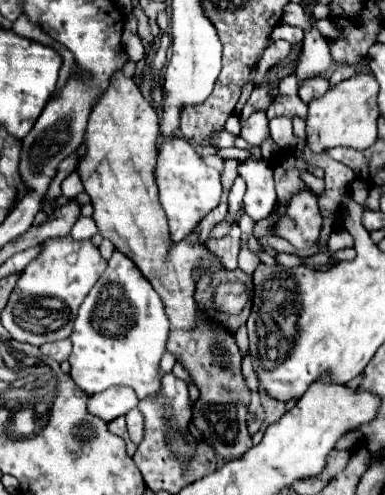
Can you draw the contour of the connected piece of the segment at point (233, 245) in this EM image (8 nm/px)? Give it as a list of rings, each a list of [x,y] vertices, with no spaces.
[[[233,221],[229,235],[221,237],[221,239],[207,239],[209,249],[217,251],[217,255],[221,257],[221,261],[225,263],[227,269],[237,269],[237,253],[239,253],[239,237],[241,237],[241,229],[237,225],[237,221]]]

